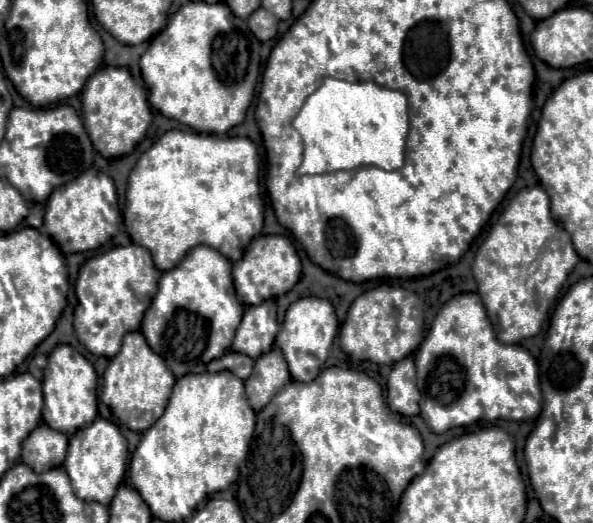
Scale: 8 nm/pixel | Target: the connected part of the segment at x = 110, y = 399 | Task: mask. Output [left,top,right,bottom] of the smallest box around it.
[102,332,176,432]

